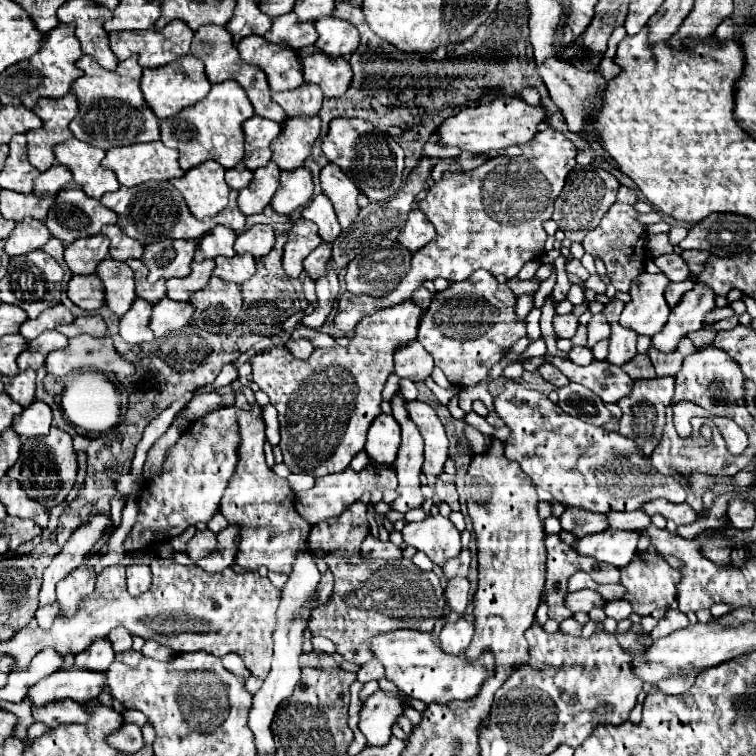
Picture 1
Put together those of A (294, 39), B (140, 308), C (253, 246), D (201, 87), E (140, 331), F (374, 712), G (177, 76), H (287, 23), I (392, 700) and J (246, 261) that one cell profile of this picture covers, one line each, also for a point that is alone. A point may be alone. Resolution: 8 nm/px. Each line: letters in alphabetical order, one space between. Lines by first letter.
A H
B E
C
D G
F I
J

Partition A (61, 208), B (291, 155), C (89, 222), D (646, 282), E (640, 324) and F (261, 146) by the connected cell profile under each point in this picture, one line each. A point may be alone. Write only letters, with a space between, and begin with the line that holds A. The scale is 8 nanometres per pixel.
A C
B
D E
F

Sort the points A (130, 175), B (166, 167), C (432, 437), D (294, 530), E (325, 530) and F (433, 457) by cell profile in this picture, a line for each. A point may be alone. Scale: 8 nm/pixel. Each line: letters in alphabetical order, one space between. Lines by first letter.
A B
C F
D
E

